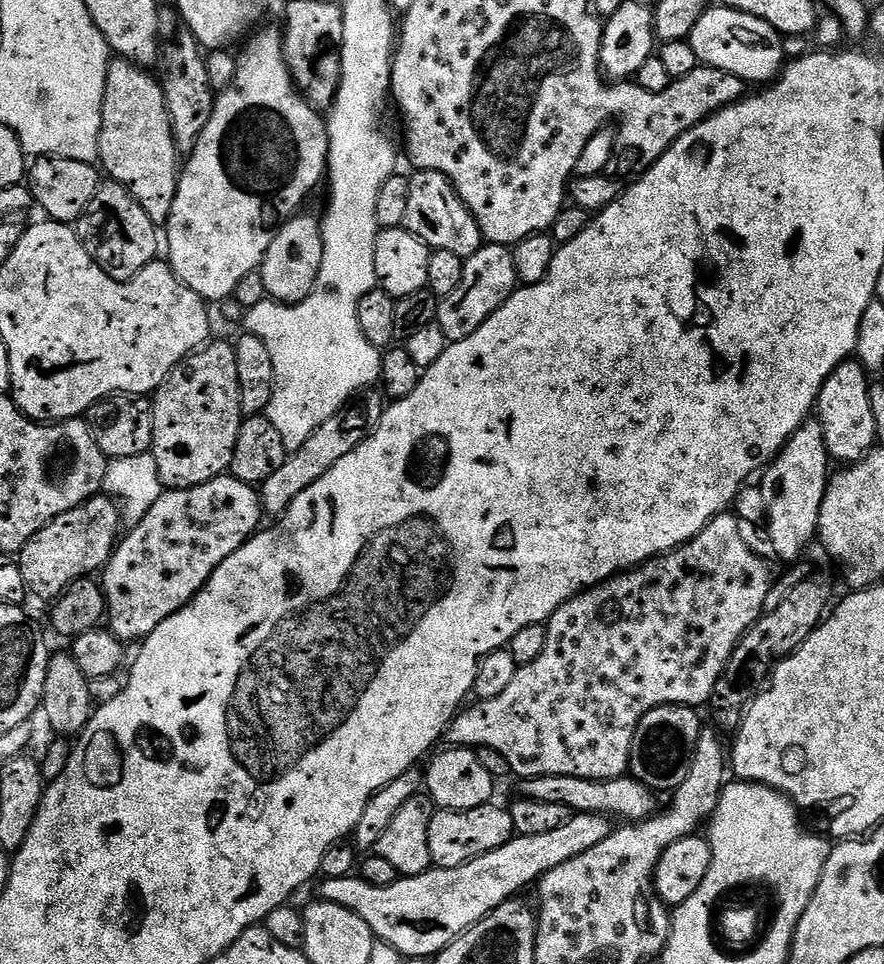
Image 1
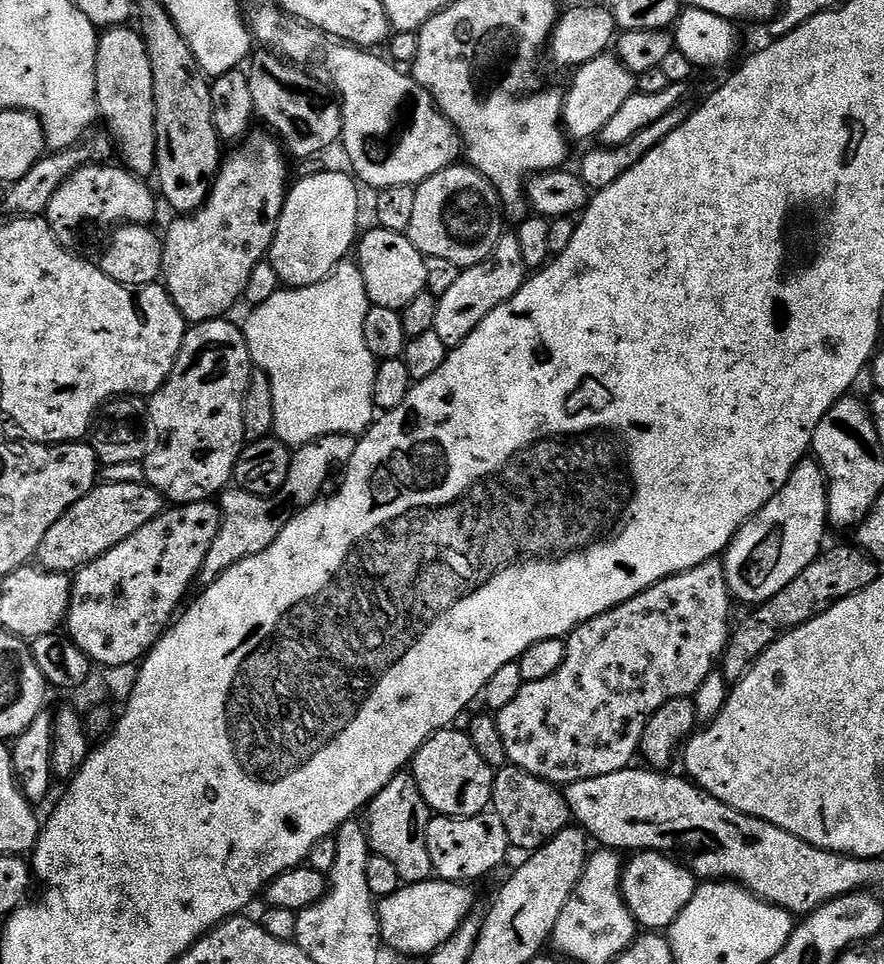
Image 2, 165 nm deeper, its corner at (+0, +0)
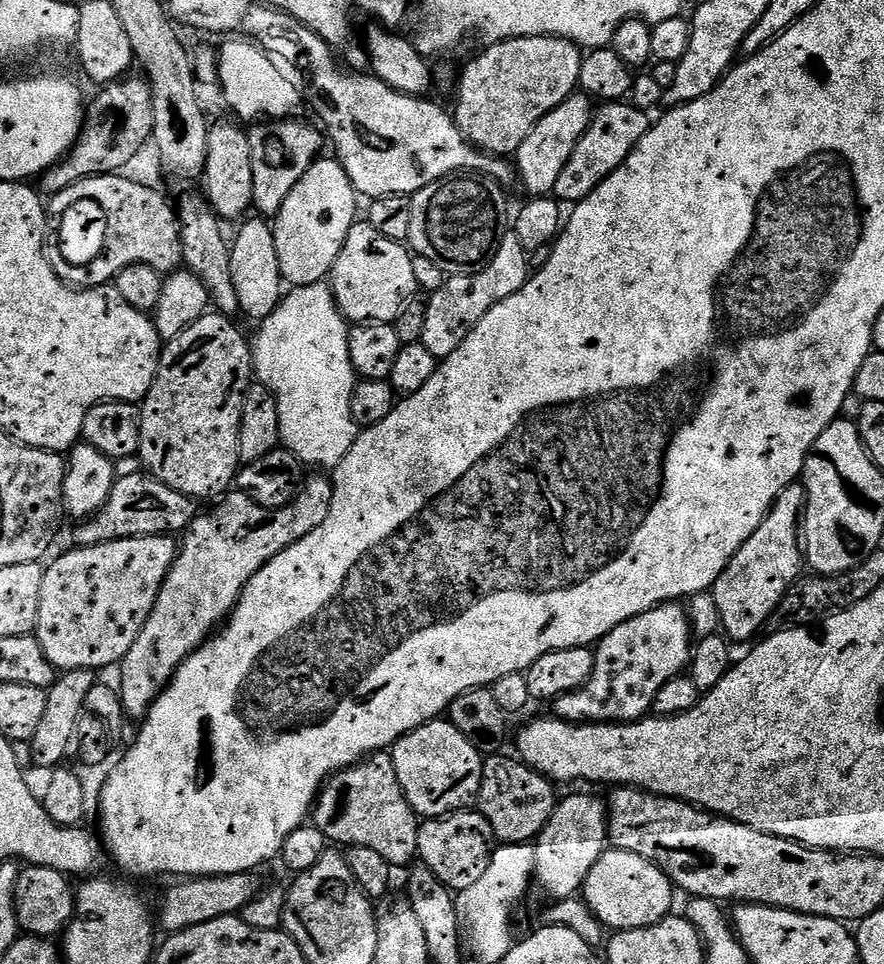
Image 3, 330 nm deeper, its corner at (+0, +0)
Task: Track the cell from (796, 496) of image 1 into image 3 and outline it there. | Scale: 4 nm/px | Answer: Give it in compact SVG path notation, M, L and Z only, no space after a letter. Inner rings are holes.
M797 482L784 489L768 517L761 522L758 530L754 530L754 534L750 534L750 538L736 551L726 570L722 570L712 585L710 591L718 602L720 623L733 641L748 640L756 635L759 637L788 589L801 579L802 517L805 507L803 483Z

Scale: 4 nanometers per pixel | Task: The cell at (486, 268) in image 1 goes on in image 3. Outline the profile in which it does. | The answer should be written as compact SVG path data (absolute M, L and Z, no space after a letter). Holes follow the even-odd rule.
M509 230L504 233L498 246L498 254L494 254L490 266L474 274L448 276L442 290L431 293L426 300L426 330L422 330L420 339L426 350L430 350L430 354L437 358L454 354L454 350L462 346L466 334L470 334L473 326L486 318L486 314L490 314L490 310L494 310L498 302L510 298L510 294L518 294L518 290L526 286L530 275L528 255L522 242L518 242L516 231Z

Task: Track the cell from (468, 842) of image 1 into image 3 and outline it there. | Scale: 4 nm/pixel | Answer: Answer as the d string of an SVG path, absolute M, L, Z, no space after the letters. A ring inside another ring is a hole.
M461 810L452 812L449 816L425 819L418 834L419 863L434 870L434 874L438 874L438 882L442 882L456 894L482 879L486 866L490 866L493 847L490 822L486 822L486 818L478 810Z

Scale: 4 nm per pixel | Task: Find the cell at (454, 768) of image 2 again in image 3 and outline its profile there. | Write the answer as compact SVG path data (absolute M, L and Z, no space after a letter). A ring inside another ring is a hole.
M437 718L428 724L418 726L413 732L406 733L403 738L396 741L391 749L394 771L398 773L398 782L406 794L406 802L415 810L421 818L435 818L449 816L452 812L467 809L468 804L477 799L482 786L482 770L484 769L485 757L477 748L469 742L466 734L452 725L447 718Z

